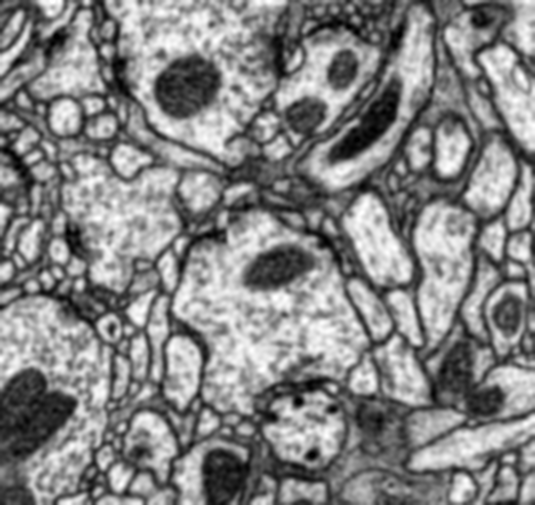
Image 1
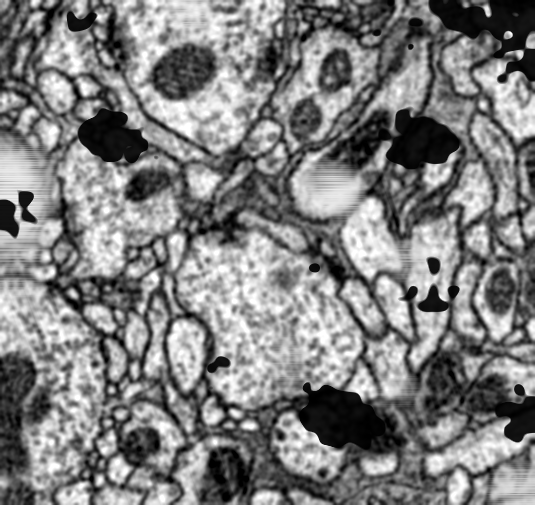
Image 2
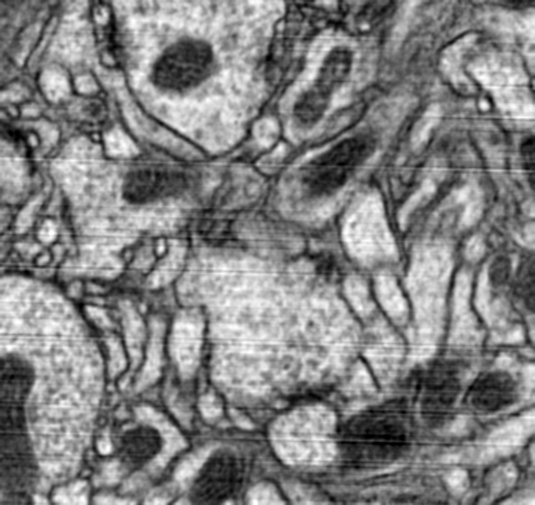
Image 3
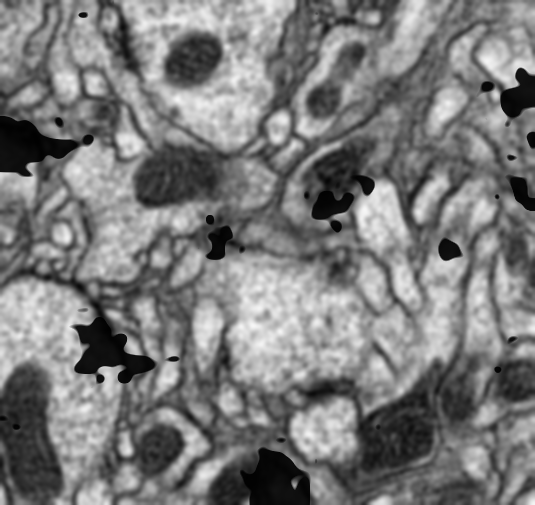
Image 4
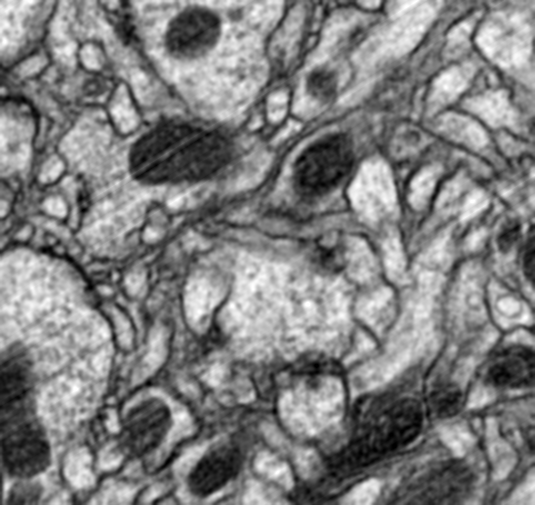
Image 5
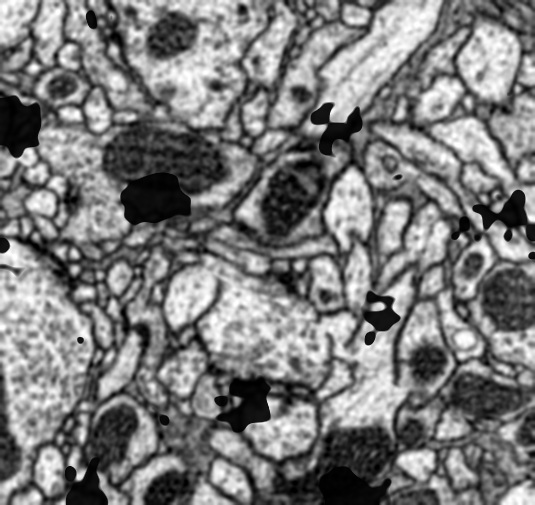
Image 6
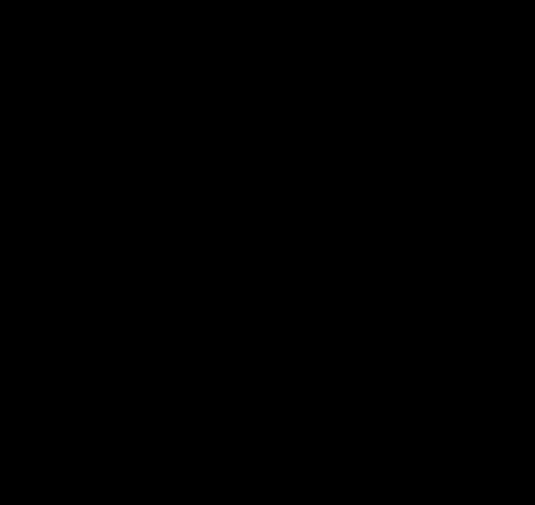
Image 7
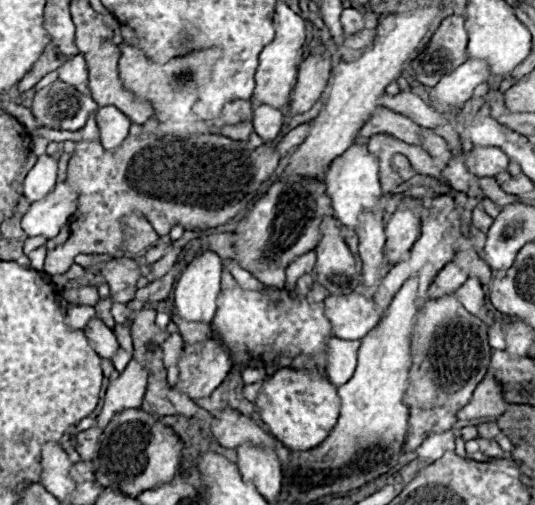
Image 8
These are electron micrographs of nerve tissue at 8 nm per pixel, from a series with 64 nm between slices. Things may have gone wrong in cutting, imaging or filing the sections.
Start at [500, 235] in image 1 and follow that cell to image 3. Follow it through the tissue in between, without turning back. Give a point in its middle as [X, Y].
[474, 247]

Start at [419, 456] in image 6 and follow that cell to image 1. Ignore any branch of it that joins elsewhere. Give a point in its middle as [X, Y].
[463, 491]

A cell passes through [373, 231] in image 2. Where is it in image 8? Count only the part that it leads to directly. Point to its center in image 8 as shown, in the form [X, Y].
[354, 185]

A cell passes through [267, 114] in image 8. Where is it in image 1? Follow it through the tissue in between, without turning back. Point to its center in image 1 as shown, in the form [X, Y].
[268, 123]

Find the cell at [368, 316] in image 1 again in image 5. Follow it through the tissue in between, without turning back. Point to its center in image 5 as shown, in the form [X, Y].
[362, 266]

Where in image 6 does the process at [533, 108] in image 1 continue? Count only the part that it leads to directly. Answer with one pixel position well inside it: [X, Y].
[489, 62]

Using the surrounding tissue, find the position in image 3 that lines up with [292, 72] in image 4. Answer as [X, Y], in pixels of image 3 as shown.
[281, 75]

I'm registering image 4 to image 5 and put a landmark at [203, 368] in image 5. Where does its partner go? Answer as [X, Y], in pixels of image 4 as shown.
[214, 389]

